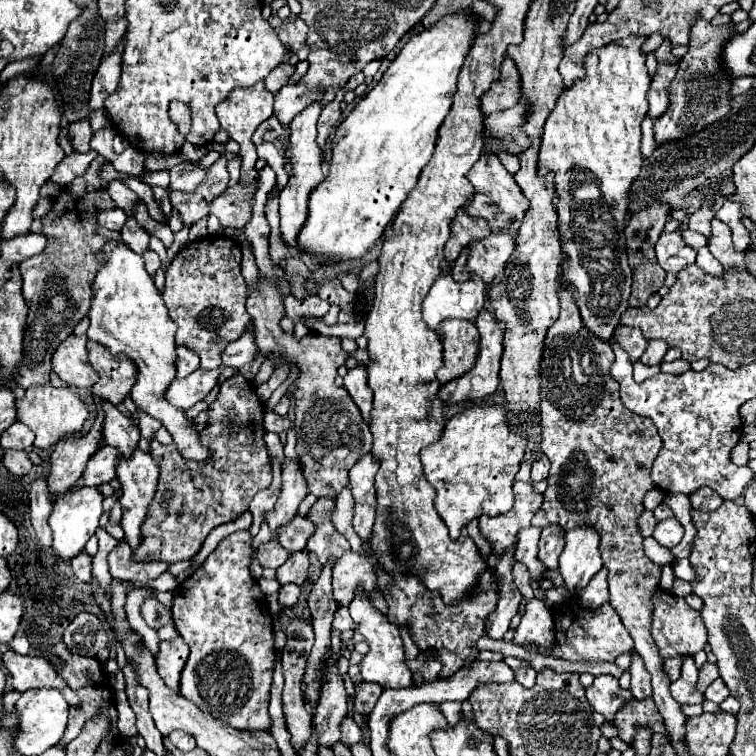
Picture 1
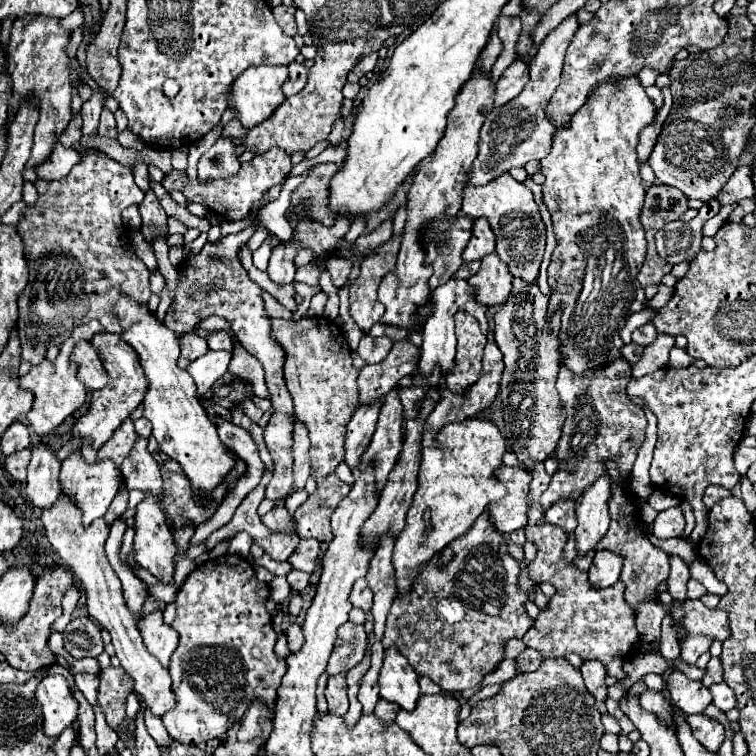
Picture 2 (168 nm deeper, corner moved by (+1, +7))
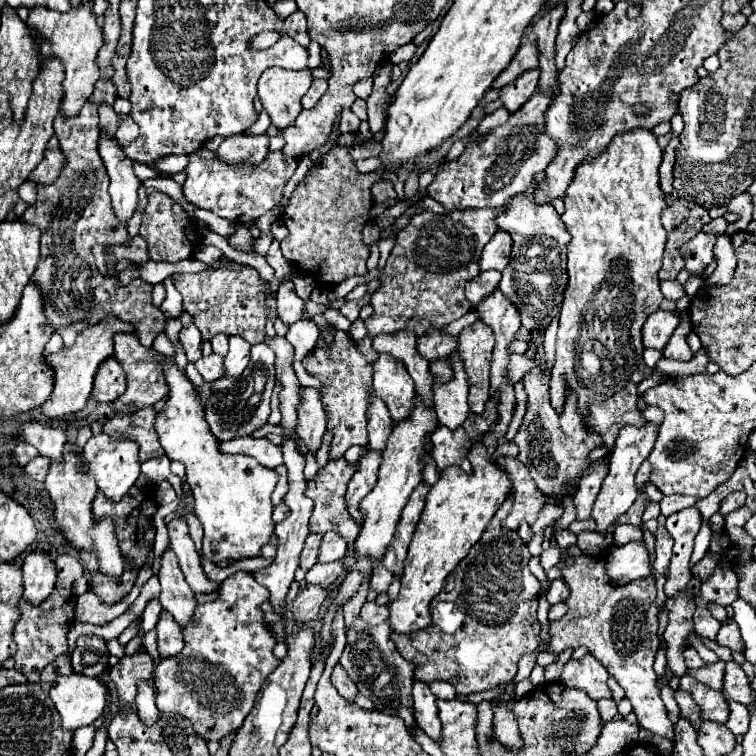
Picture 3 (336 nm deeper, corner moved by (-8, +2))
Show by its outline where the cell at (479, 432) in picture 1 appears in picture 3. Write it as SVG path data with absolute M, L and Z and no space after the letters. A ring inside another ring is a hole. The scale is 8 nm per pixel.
M484 435L472 439L468 453L472 473L466 473L460 467L442 469L440 479L426 497L424 511L404 561L402 587L398 599L390 605L390 625L394 631L412 633L432 623L430 601L440 593L444 577L448 577L454 565L468 555L470 547L482 537L486 525L510 495L510 479L496 463L488 459L488 449L482 439Z

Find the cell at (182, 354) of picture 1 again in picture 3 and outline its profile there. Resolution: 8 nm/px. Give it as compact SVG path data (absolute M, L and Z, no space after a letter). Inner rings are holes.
M212 353L212 355L208 355L208 357L200 357L196 363L194 363L194 367L198 369L198 373L210 383L210 381L216 381L216 379L220 379L220 375L222 375L222 357L220 355L216 355L216 353Z

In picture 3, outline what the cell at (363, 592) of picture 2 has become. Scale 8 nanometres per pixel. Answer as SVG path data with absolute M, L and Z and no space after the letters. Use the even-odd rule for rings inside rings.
M378 565L378 569L374 569L374 577L370 577L370 589L374 589L376 593L386 593L390 583L392 583L390 571L384 569L384 565Z

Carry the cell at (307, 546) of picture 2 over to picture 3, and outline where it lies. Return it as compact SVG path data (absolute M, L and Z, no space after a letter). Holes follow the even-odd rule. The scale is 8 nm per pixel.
M328 531L324 533L322 537L322 543L320 543L320 553L318 553L318 563L334 563L334 561L340 561L346 553L346 541L342 537L338 537L338 533L334 531Z

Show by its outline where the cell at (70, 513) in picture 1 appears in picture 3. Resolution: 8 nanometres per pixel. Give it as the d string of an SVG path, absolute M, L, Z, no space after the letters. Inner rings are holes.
M106 433L90 437L90 441L84 445L82 451L82 465L78 465L80 471L84 471L88 477L96 479L98 489L112 501L118 503L136 483L140 475L140 461L138 461L138 445L130 439L114 441Z

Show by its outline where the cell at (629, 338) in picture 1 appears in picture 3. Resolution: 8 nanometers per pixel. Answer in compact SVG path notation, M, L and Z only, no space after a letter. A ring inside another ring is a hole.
M656 311L652 313L652 317L644 323L642 329L642 343L644 347L652 347L652 349L664 349L672 331L678 325L678 317L674 317L668 311Z

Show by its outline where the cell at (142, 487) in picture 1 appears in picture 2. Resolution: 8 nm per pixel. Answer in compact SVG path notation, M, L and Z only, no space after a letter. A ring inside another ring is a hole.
M147 494L135 514L135 558L137 564L149 570L161 584L173 582L173 558L177 546L165 524L165 516L157 498Z

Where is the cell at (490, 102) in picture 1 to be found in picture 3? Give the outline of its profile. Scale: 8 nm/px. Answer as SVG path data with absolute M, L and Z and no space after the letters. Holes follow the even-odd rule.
M534 69L534 71L526 71L522 73L518 79L514 79L512 83L504 85L500 89L500 99L504 103L504 107L514 113L518 107L522 107L538 89L538 77L540 77L540 71Z

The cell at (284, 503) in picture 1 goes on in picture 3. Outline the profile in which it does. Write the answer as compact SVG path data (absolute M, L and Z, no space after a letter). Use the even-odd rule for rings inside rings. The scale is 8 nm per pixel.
M304 387L304 401L298 407L298 435L306 445L306 455L316 457L326 433L326 417L318 389Z

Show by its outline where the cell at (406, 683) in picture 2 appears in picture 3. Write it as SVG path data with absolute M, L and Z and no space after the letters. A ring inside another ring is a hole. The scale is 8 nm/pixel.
M414 679L412 687L412 697L414 697L414 719L416 723L434 739L438 741L440 737L440 721L438 721L438 709L436 709L436 697L430 691L430 685L424 681Z

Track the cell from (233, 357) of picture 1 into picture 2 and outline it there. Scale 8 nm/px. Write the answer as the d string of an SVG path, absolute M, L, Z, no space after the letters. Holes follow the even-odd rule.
M211 332L207 336L207 344L211 350L229 350L233 352L233 342L225 332Z

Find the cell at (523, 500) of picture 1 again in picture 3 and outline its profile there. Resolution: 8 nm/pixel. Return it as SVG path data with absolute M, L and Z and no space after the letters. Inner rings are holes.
M506 457L504 469L512 481L512 511L502 521L502 525L506 529L518 531L522 521L526 521L528 525L534 525L534 521L538 519L538 511L542 509L544 495L534 485L530 473L526 473L526 467L518 459Z

